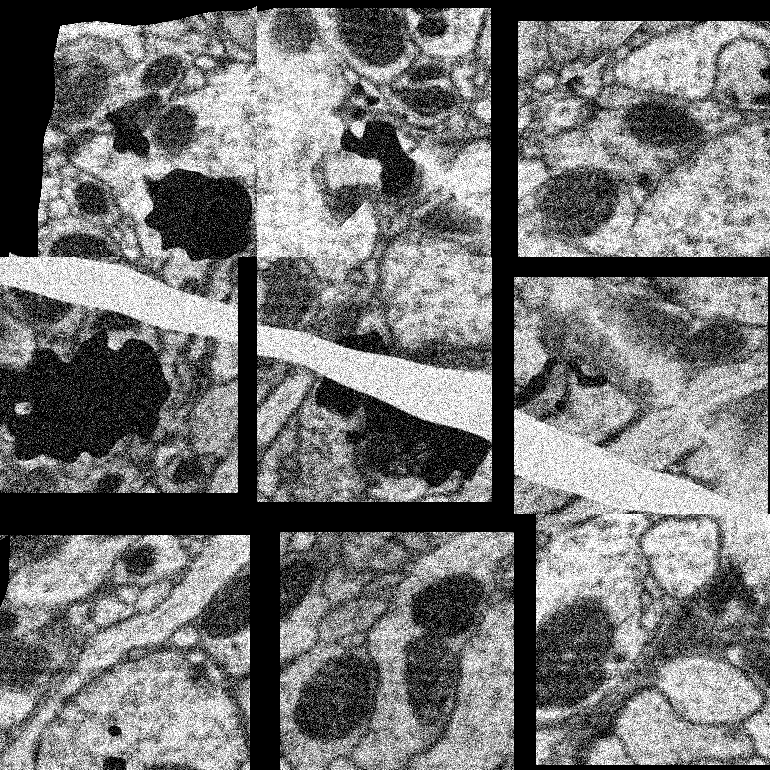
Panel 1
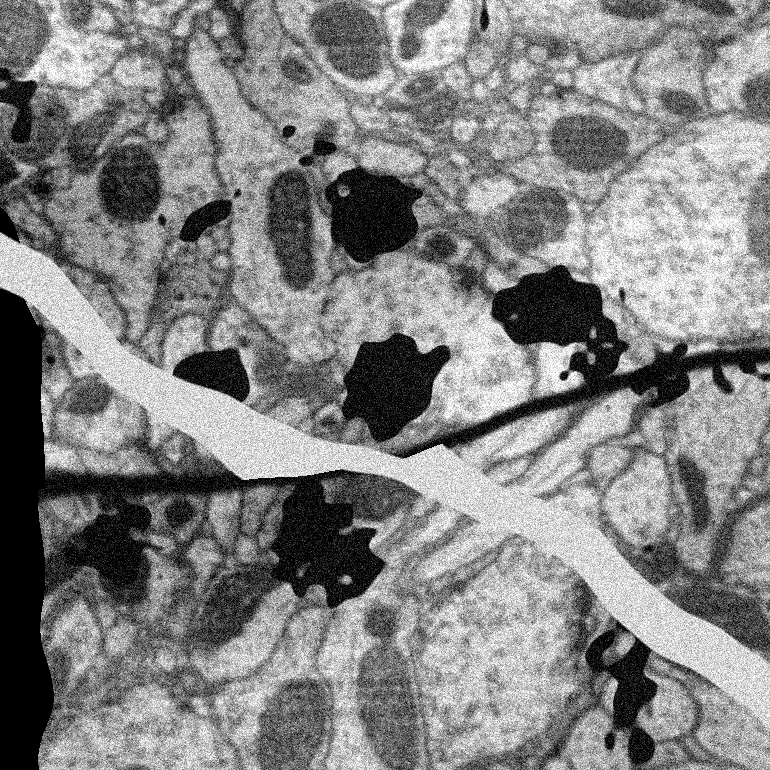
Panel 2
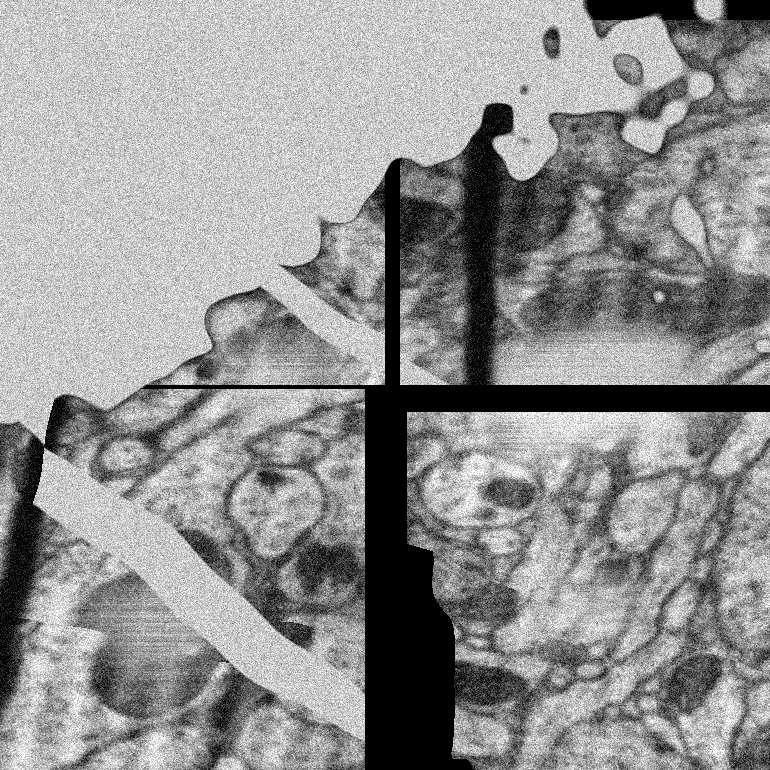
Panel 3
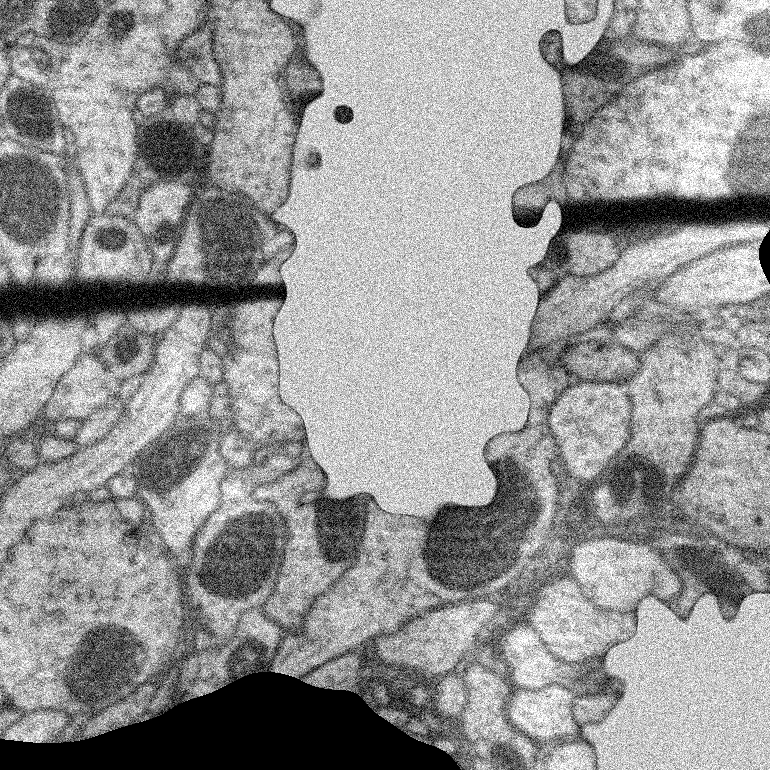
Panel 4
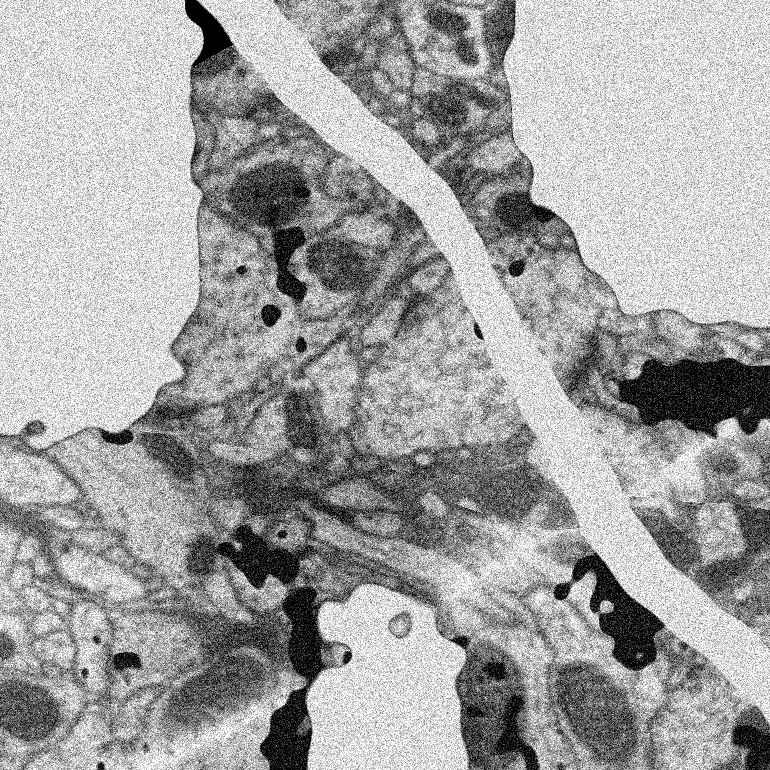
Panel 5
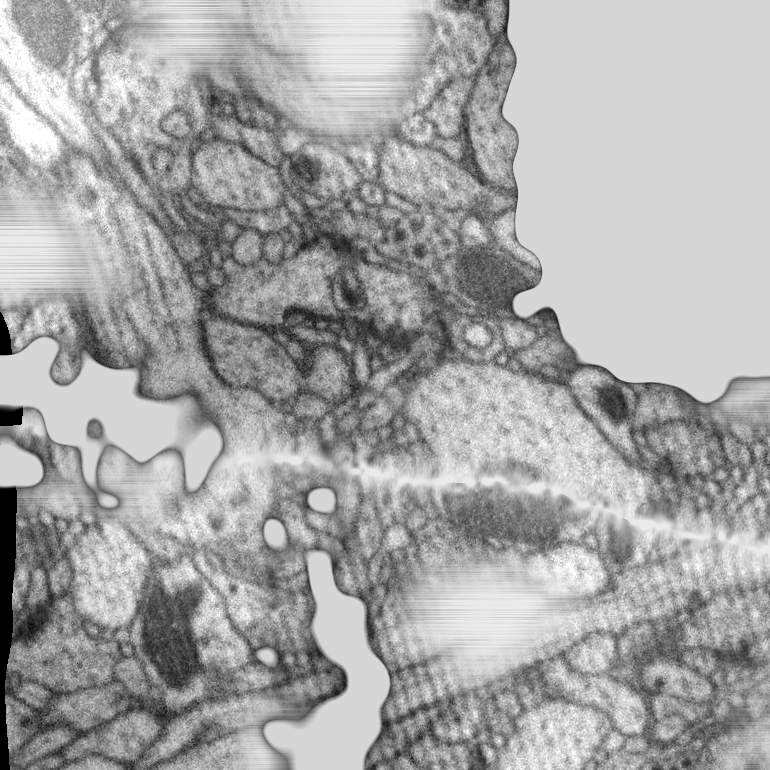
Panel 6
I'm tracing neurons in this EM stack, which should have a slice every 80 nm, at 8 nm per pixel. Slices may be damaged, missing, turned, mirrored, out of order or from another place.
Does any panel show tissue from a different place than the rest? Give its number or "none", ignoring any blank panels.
6

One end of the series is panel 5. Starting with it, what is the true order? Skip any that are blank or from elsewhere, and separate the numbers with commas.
5, 2, 1, 4, 3

